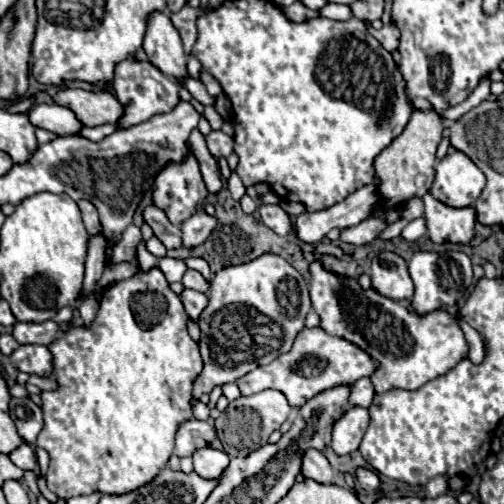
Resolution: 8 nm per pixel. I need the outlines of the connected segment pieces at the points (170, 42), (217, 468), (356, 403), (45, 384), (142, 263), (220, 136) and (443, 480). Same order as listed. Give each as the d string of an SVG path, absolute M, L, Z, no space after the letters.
M166 13L150 15L142 47L148 61L168 77L174 77L176 83L182 85L184 79L188 79L188 55L184 53L182 39Z
M200 449L194 453L194 471L202 477L202 479L218 479L222 475L222 471L228 467L230 459L224 451L218 449Z
M362 377L360 381L356 381L352 385L352 407L370 407L372 399L374 399L374 387L372 387L372 381L370 377Z
M31 375L28 383L36 385L42 391L51 391L57 389L58 385L56 382L52 381L49 378L38 377L37 375Z
M143 239L137 247L136 258L139 268L144 272L158 266L157 258L147 251L145 241Z
M212 131L208 137L206 137L206 143L208 143L208 149L214 157L228 157L234 149L234 141L232 137L228 137L226 133L222 131Z
M440 475L440 477L434 477L432 481L426 483L426 495L428 497L438 497L442 493L448 493L450 491L450 485L448 485L448 477Z

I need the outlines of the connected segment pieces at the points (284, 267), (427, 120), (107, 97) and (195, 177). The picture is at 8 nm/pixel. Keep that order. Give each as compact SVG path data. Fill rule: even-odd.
M264 253L254 261L230 267L234 269L220 269L210 281L208 305L198 317L204 335L200 337L204 369L194 383L194 397L232 383L258 365L268 365L278 355L288 353L312 307L304 277L280 255Z
M416 109L410 117L406 129L388 145L374 161L376 173L376 191L380 195L380 203L384 209L394 209L412 197L424 197L434 181L434 165L436 165L436 147L442 139L444 127L442 119L434 109ZM424 175L424 183L416 183L416 177Z
M62 89L52 99L56 105L68 107L84 127L116 123L122 113L122 105L110 91L92 93L82 89Z
M188 145L188 155L184 161L180 163L168 163L164 165L158 175L154 177L154 189L152 189L152 201L158 209L162 209L166 213L166 217L170 219L170 223L174 225L182 225L188 217L192 217L200 203L204 203L208 197L208 189L202 181L202 175L200 175L200 167L198 167L198 161L196 157L192 155L190 151L190 145Z

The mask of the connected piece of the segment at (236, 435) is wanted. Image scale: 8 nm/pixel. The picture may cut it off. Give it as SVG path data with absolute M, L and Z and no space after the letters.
M272 389L232 401L226 407L226 411L216 419L216 433L218 433L218 439L222 441L224 451L230 457L246 457L248 453L266 445L270 433L280 429L280 425L288 419L290 409L292 407L288 405L286 397L280 391L272 391Z

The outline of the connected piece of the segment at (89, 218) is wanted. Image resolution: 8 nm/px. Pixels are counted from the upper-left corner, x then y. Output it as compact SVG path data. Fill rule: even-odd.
M80 201L80 211L82 211L82 221L84 221L84 227L90 235L98 235L102 225L100 225L100 219L98 219L98 211L96 207L90 203L90 201Z

